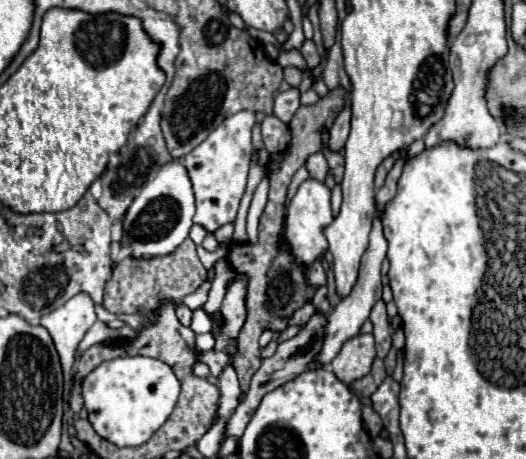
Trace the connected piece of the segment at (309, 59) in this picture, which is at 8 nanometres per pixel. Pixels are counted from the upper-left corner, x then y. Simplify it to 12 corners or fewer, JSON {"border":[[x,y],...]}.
{"border":[[306,39],[300,53],[310,69],[318,65],[320,53],[314,41]]}

